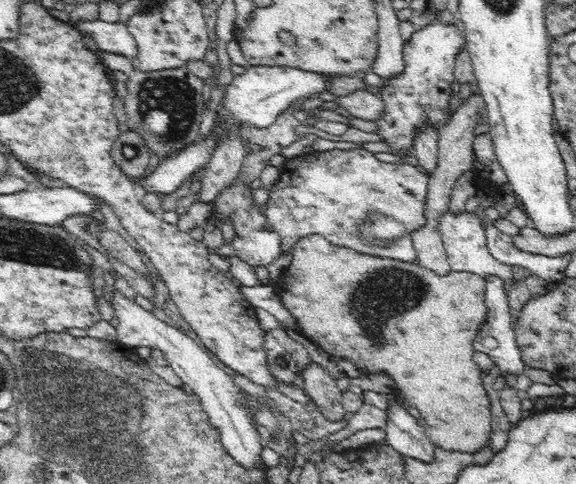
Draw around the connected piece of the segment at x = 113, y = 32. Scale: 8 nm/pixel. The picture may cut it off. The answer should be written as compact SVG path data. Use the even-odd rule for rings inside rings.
M99 19L79 22L76 27L81 33L90 34L102 51L121 54L130 59L137 56L137 43L121 22L109 24Z

